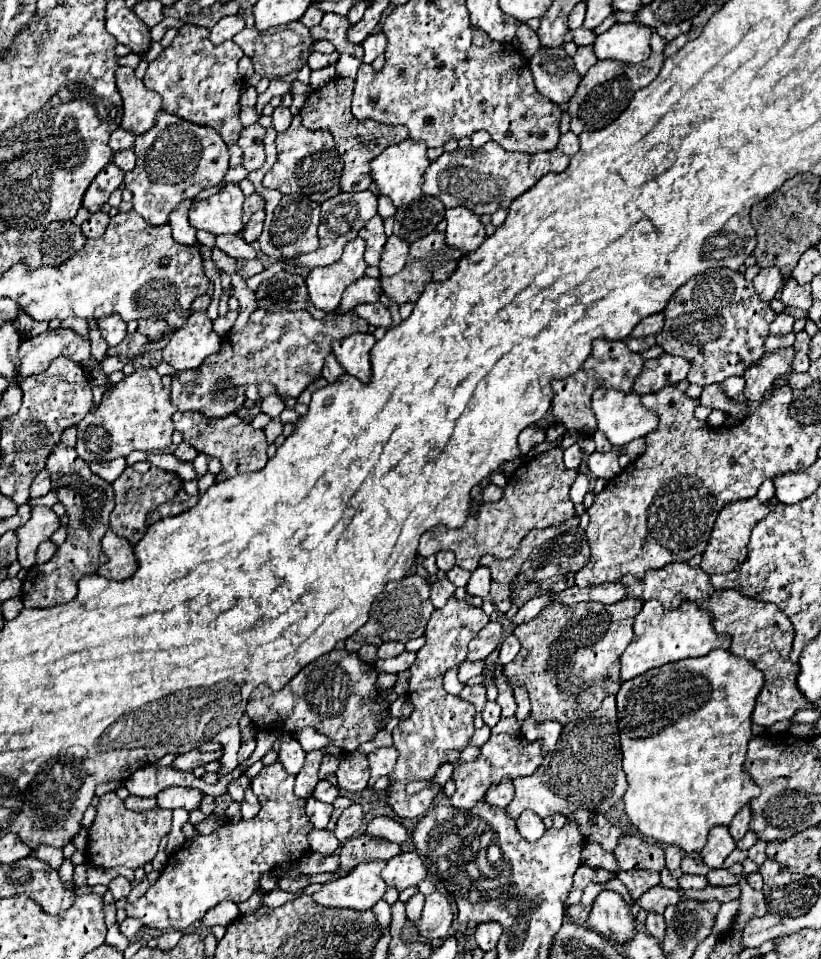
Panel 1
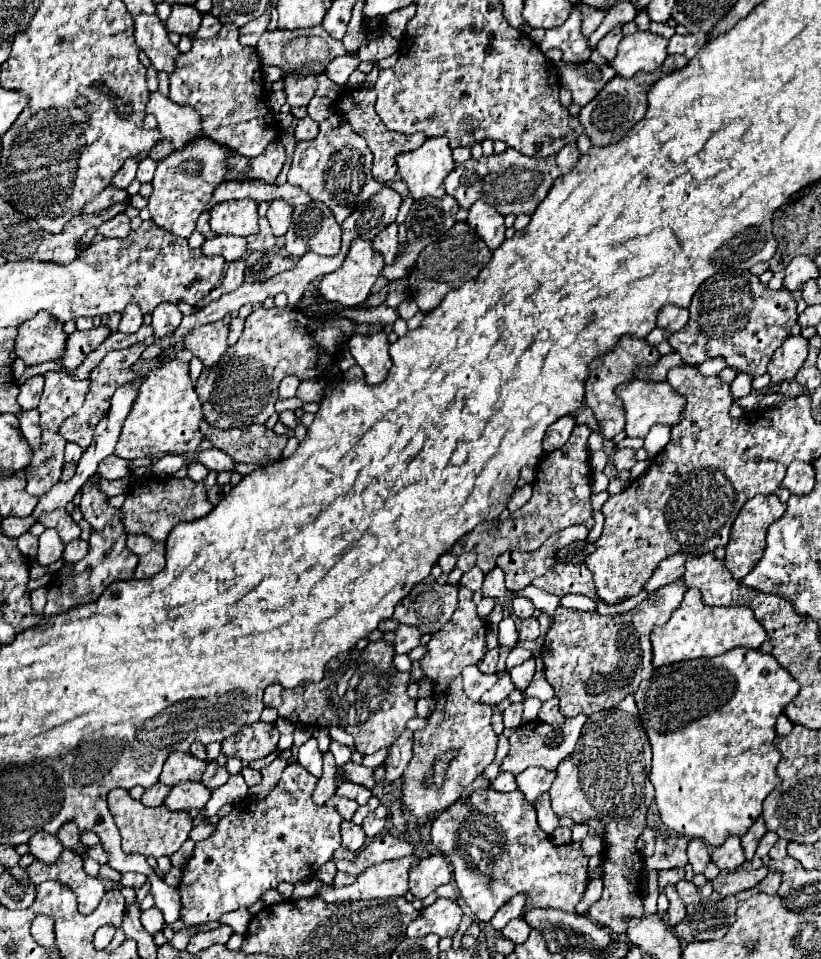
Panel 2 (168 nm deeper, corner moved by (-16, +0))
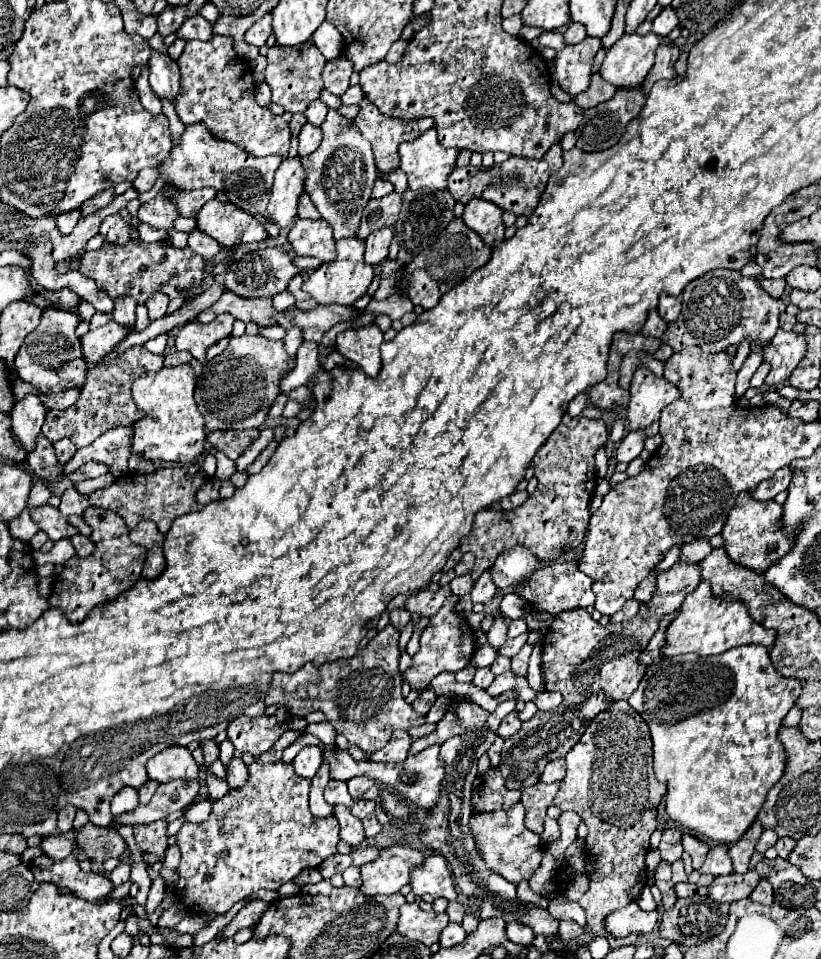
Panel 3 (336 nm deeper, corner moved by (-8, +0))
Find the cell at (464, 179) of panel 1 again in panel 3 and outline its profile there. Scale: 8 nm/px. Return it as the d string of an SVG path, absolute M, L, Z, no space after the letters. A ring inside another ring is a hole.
M556 144L540 160L510 158L504 164L496 164L492 168L484 168L484 166L474 168L470 164L464 168L456 168L448 176L448 190L454 196L454 200L462 204L468 204L474 198L482 198L482 200L494 202L502 210L514 212L516 216L530 216L530 212L540 202L540 196L548 184L550 174L556 172L560 166L562 166L562 148L560 144Z

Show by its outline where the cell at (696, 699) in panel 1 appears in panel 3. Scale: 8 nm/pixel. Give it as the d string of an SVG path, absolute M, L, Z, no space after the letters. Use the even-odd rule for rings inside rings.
M736 646L724 654L700 658L682 654L664 658L648 666L640 688L628 698L628 704L642 710L654 742L654 772L658 780L668 782L666 810L678 824L706 840L734 844L756 820L768 790L782 778L786 752L778 740L784 716L796 704L802 682L786 678L770 662L766 646Z

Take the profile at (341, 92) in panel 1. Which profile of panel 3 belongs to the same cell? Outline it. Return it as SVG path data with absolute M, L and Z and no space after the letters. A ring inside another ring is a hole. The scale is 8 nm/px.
M368 98L362 100L362 110L354 118L354 124L360 126L362 136L372 144L376 168L380 172L390 172L398 168L398 146L402 142L414 140L422 132L434 126L432 118L390 118L384 116Z

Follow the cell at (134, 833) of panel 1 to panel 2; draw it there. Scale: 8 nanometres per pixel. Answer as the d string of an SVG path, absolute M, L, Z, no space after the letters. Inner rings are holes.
M116 788L108 794L108 808L114 816L114 822L122 836L122 850L126 854L142 854L142 856L172 856L188 838L192 830L192 816L188 810L168 810L166 806L146 808L140 800L134 800L128 790Z

